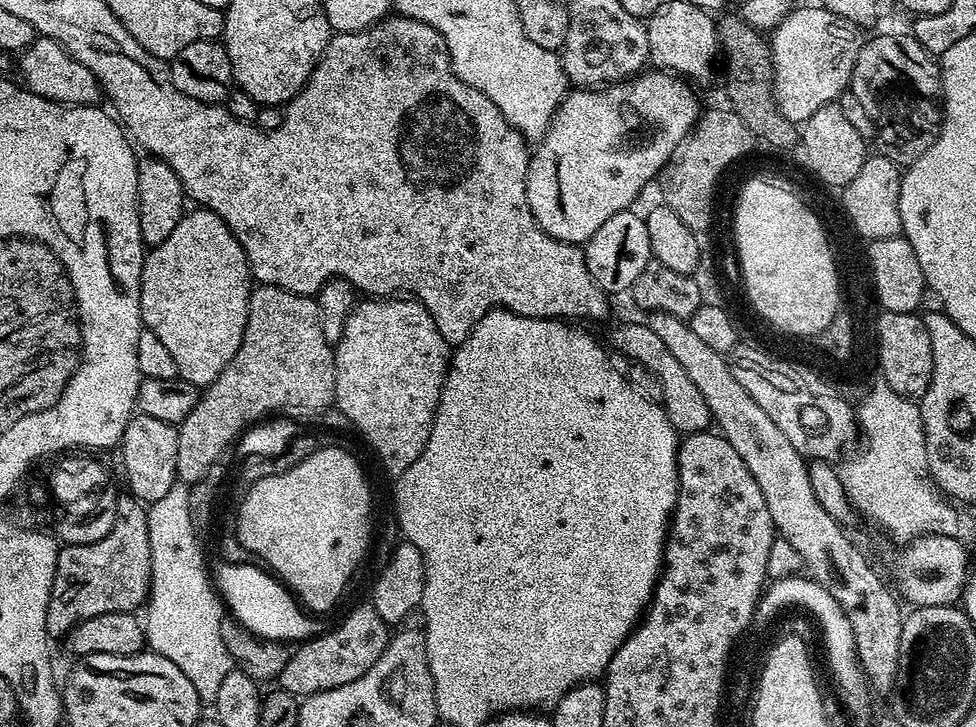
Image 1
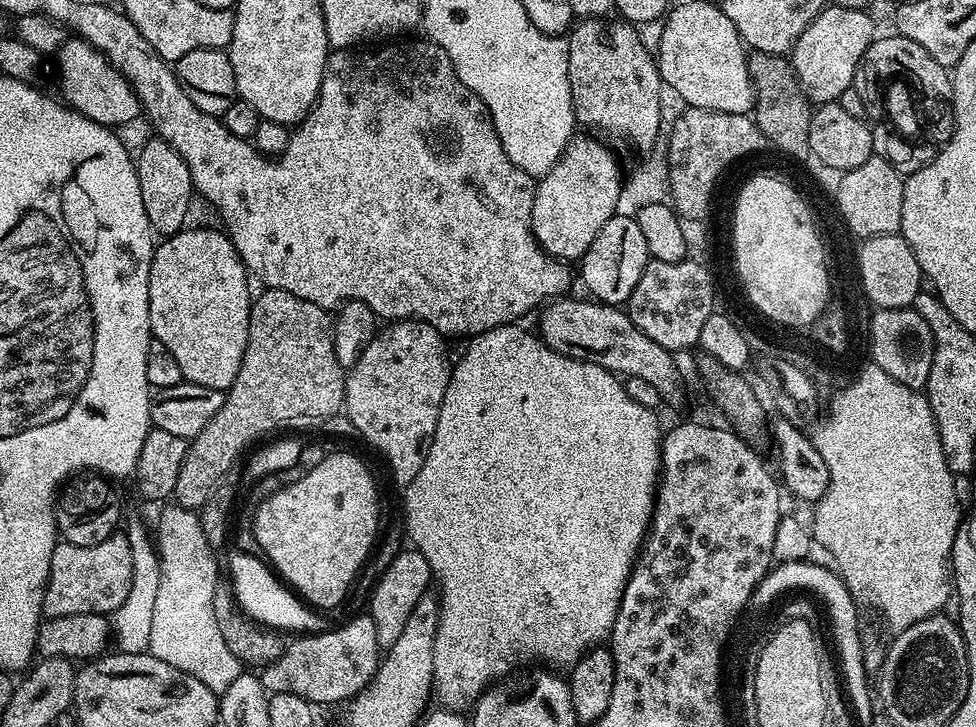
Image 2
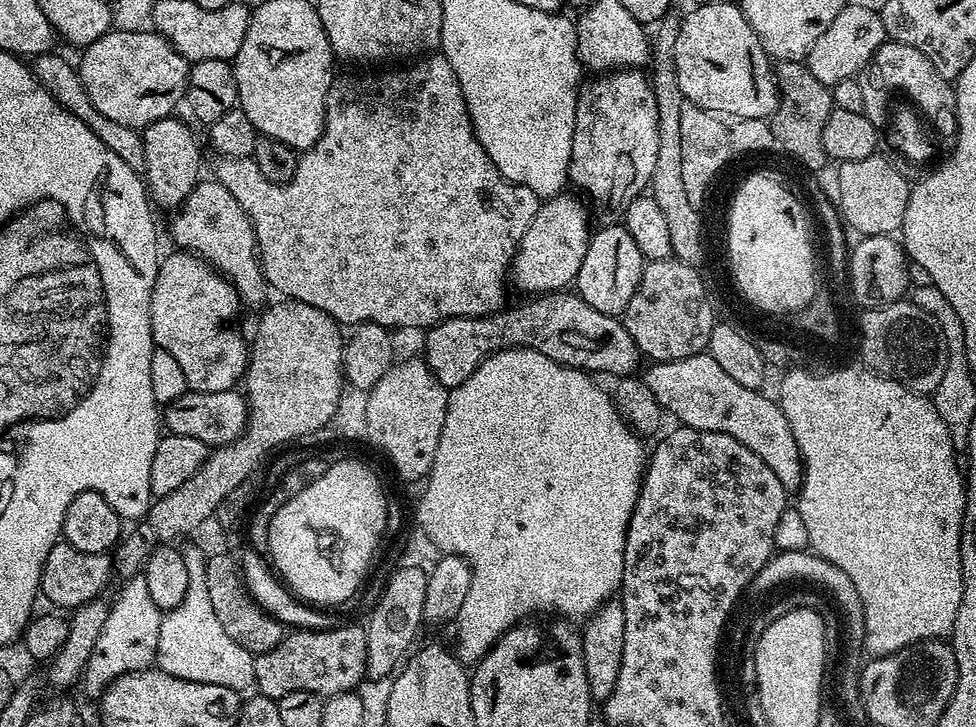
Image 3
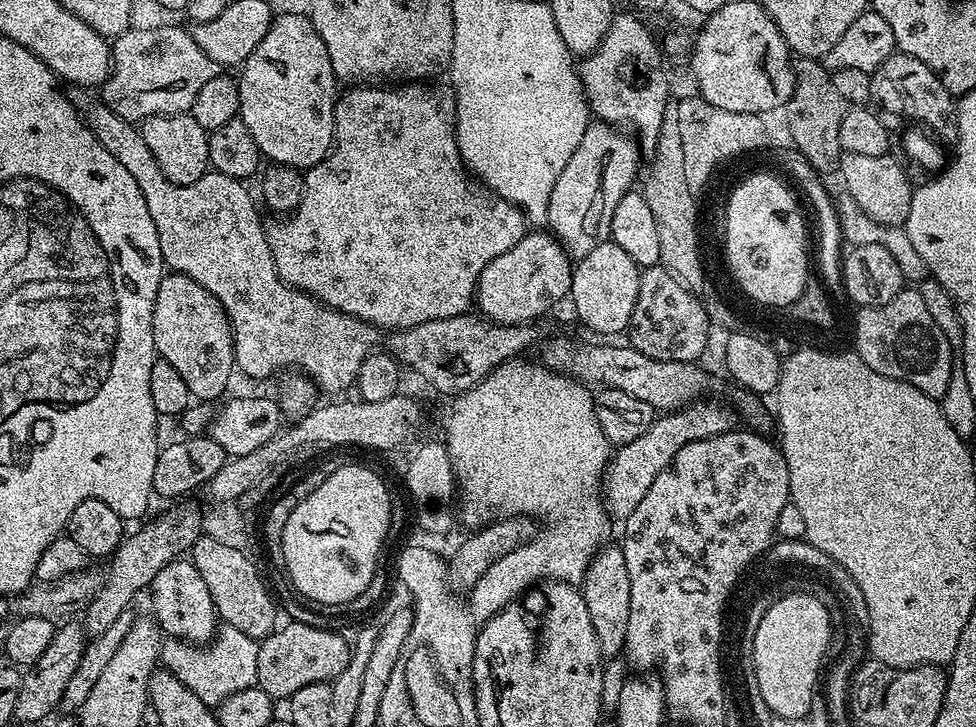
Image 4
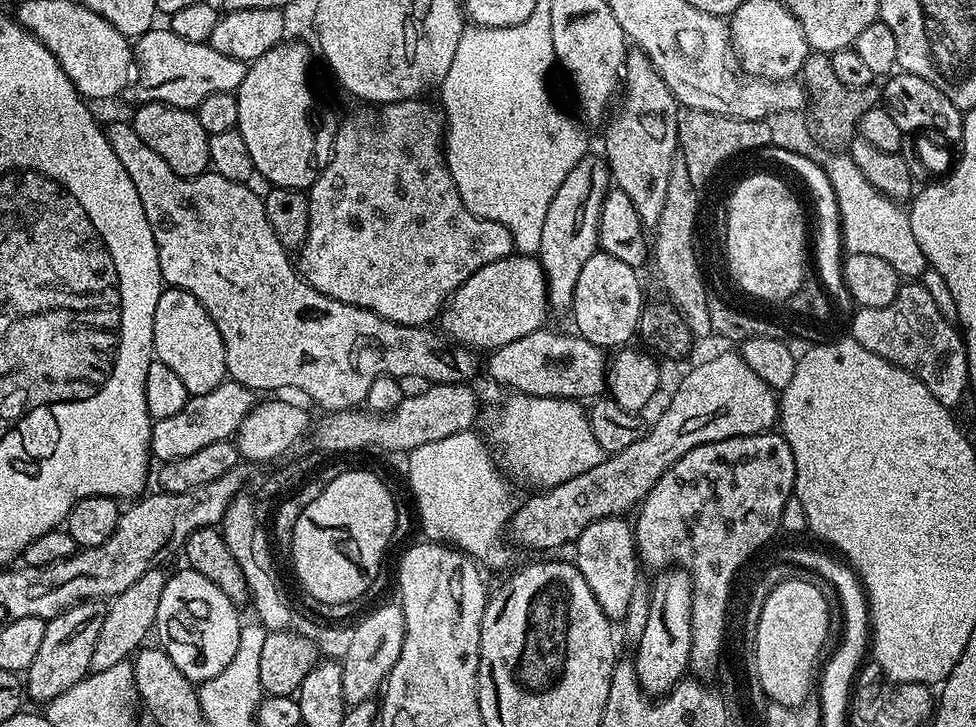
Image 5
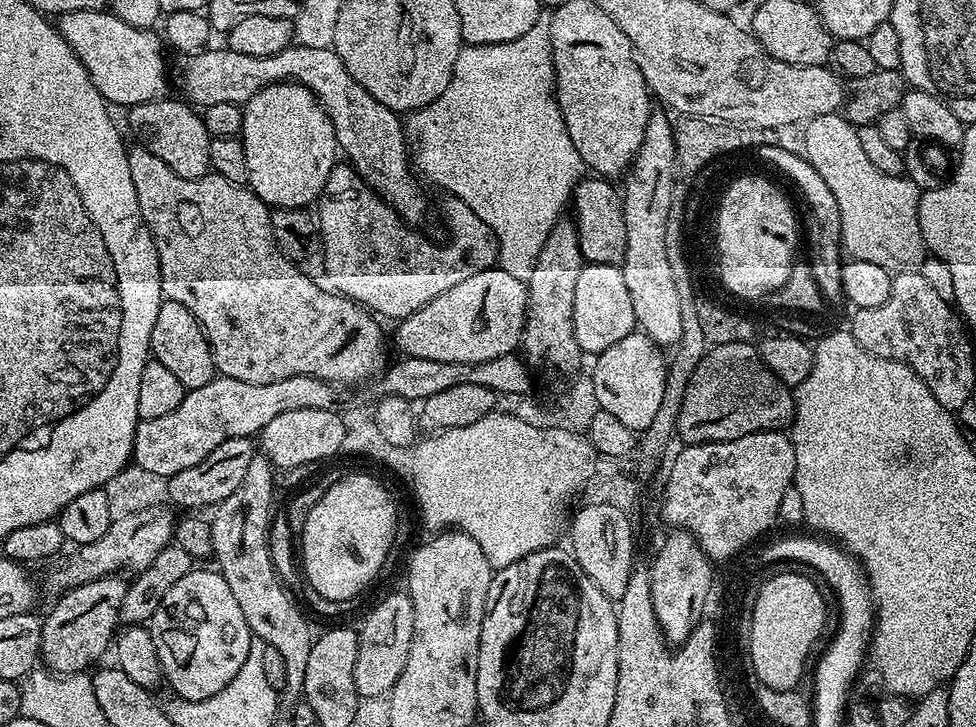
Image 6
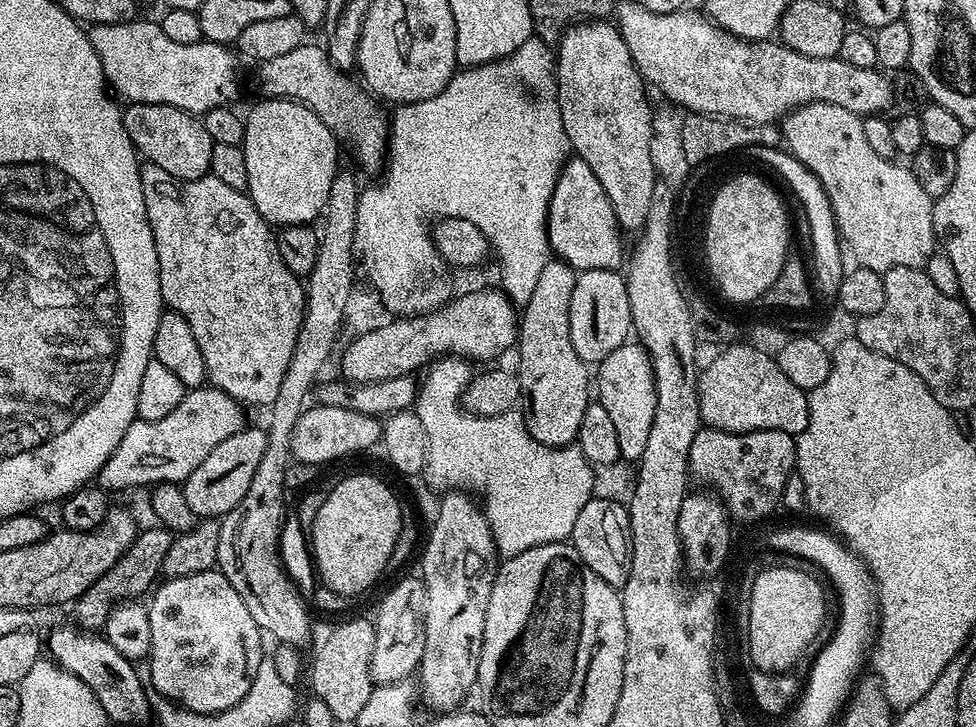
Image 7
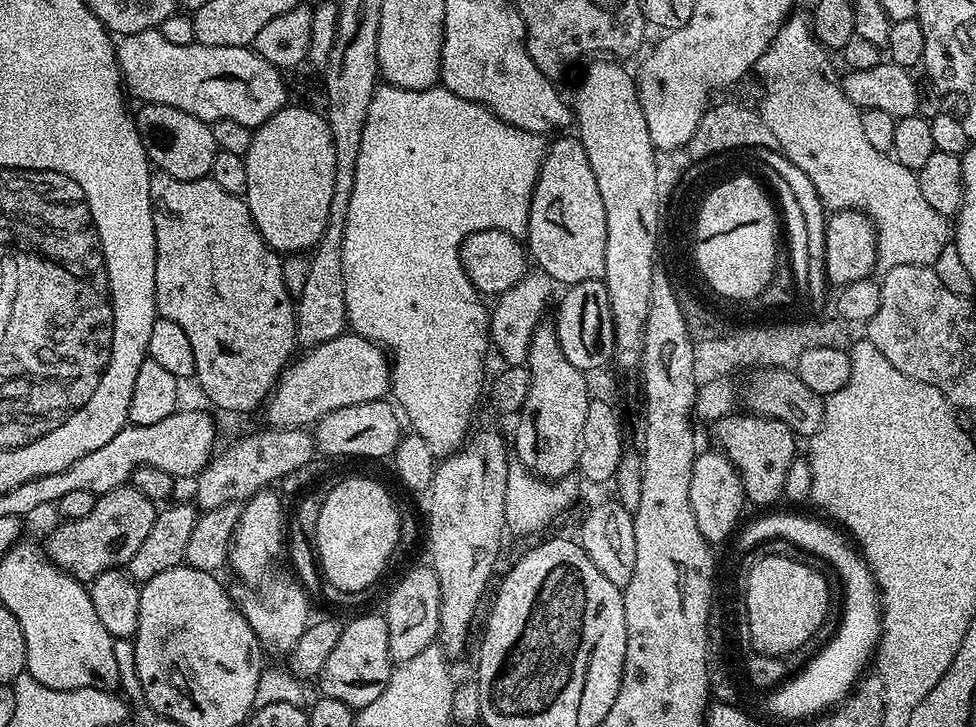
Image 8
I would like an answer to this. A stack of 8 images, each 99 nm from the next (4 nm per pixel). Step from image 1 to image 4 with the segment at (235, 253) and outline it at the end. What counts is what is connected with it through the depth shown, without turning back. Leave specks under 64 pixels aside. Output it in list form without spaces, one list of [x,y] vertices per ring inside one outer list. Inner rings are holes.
[[[169,271],[160,279],[158,298],[154,298],[152,333],[157,357],[170,362],[182,374],[193,401],[216,402],[225,395],[236,362],[232,352],[232,324],[210,290],[194,282],[194,278]]]

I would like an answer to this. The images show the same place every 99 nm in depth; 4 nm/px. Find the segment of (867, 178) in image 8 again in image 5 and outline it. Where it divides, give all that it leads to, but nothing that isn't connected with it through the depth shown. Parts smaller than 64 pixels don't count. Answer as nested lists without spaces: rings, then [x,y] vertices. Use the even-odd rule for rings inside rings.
[[[833,151],[823,158],[822,165],[838,202],[843,247],[854,254],[874,254],[874,258],[883,258],[902,278],[923,277],[928,260],[914,238],[914,230],[910,230],[907,211],[897,201],[874,190],[858,166],[854,166],[854,158],[847,151]]]

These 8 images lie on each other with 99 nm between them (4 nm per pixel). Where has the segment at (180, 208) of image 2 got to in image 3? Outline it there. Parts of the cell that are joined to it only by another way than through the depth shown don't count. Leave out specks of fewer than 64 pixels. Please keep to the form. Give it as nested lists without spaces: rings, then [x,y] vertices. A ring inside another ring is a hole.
[[[175,115],[167,116],[165,120],[154,122],[149,128],[143,129],[144,138],[144,171],[142,179],[147,187],[151,203],[157,209],[168,208],[175,210],[184,203],[184,199],[194,190],[194,186],[202,179],[200,173],[200,144],[196,141],[196,136],[192,133],[192,128],[182,121],[176,120]]]

